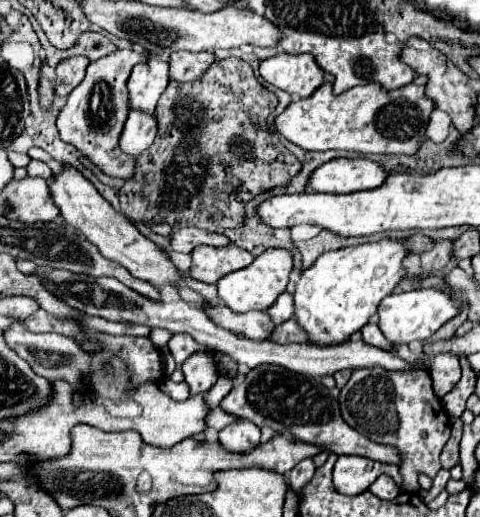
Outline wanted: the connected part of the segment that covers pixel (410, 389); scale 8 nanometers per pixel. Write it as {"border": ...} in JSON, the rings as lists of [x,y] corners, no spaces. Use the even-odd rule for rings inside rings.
{"border":[[[362,367],[354,369],[350,381],[340,391],[340,411],[342,417],[350,427],[360,431],[364,437],[376,443],[394,445],[400,449],[402,463],[399,466],[400,473],[404,477],[404,487],[410,493],[418,493],[418,475],[424,473],[430,479],[436,477],[436,473],[442,469],[440,465],[440,453],[450,437],[450,423],[448,415],[442,407],[442,401],[432,391],[432,379],[426,371],[388,371],[384,367]]]}

